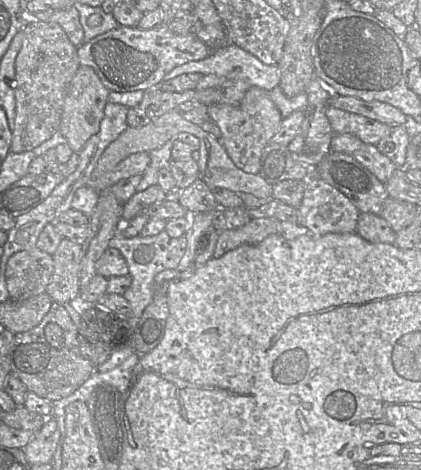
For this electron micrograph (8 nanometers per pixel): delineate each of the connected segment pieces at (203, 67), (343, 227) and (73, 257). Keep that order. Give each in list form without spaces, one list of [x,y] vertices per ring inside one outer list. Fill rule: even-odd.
[[[233,43],[213,50],[203,60],[187,62],[173,68],[164,76],[163,81],[188,73],[215,74],[217,76],[239,73],[238,75],[246,77],[252,86],[269,92],[280,83],[278,65],[266,65],[256,56]]]
[[[320,177],[307,179],[297,210],[297,223],[313,235],[357,232],[361,213],[348,196]]]
[[[63,238],[52,256],[54,270],[45,292],[59,304],[79,303],[82,246]]]

